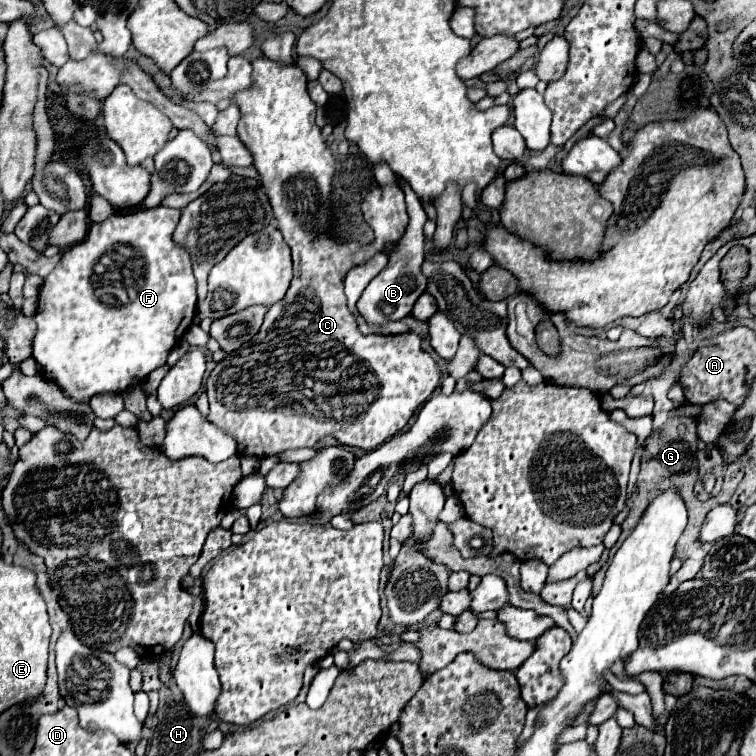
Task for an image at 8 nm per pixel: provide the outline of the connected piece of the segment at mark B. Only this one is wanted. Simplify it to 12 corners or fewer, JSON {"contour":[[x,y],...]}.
{"contour":[[413,188],[399,252],[363,290],[357,308],[369,324],[409,316],[427,280],[423,224]]}

